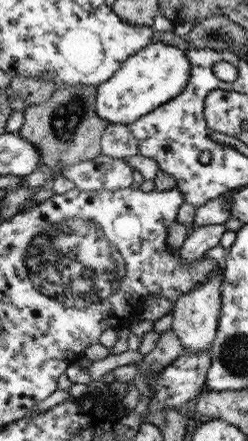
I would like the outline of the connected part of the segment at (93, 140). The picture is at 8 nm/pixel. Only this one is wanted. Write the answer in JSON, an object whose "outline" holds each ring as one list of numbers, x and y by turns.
{"outline":[[85,85,78,89,58,87,46,101,23,110,24,123,16,134,35,145,39,153,38,169,50,171,53,167,63,167,64,170,100,154,100,134,107,123,94,113,95,91,96,85]]}

